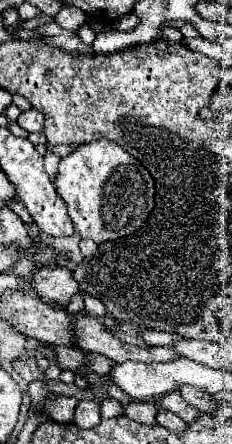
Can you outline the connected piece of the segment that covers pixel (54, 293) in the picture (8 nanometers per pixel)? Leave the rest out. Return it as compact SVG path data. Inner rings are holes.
M43 268L35 274L35 290L43 302L55 300L61 306L67 306L71 296L79 294L79 284L69 268Z

